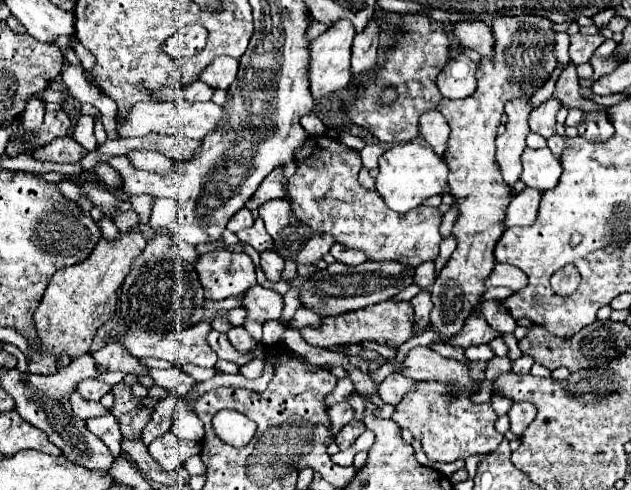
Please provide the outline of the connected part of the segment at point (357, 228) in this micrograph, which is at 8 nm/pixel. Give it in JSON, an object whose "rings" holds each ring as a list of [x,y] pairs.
{"rings":[[[321,134],[321,136],[307,138],[307,142],[295,152],[295,162],[297,162],[297,172],[287,182],[287,196],[291,198],[291,208],[295,216],[307,226],[311,226],[315,232],[331,232],[335,240],[345,244],[347,248],[363,250],[363,254],[367,254],[367,260],[371,262],[391,260],[409,268],[417,268],[421,262],[433,260],[439,254],[439,244],[441,244],[439,226],[441,226],[443,212],[439,208],[417,206],[407,214],[395,214],[391,208],[387,208],[387,204],[379,198],[375,190],[373,192],[365,190],[357,182],[357,174],[361,170],[359,152],[347,148],[335,138]]]}

